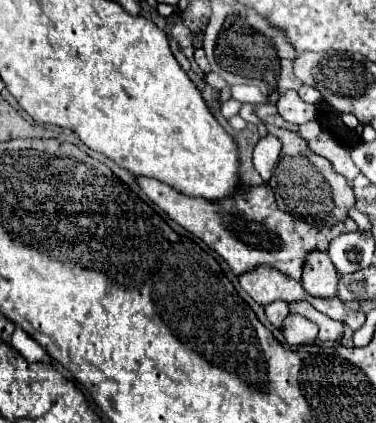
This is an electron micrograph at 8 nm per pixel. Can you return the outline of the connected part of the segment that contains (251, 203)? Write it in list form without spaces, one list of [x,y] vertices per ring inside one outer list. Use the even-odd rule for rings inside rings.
[[[138,178],[138,184],[142,186],[144,194],[154,204],[158,204],[174,222],[178,222],[182,228],[186,228],[188,232],[204,240],[214,252],[218,252],[228,262],[228,266],[236,276],[246,274],[248,270],[254,270],[264,264],[280,270],[282,274],[294,280],[300,280],[308,254],[328,252],[328,242],[332,238],[338,238],[344,232],[358,230],[352,218],[336,224],[334,228],[316,228],[306,224],[300,218],[292,218],[288,212],[278,210],[274,192],[268,184],[252,188],[250,192],[240,190],[236,196],[224,202],[190,198],[166,186],[164,182],[158,182],[152,178]]]

